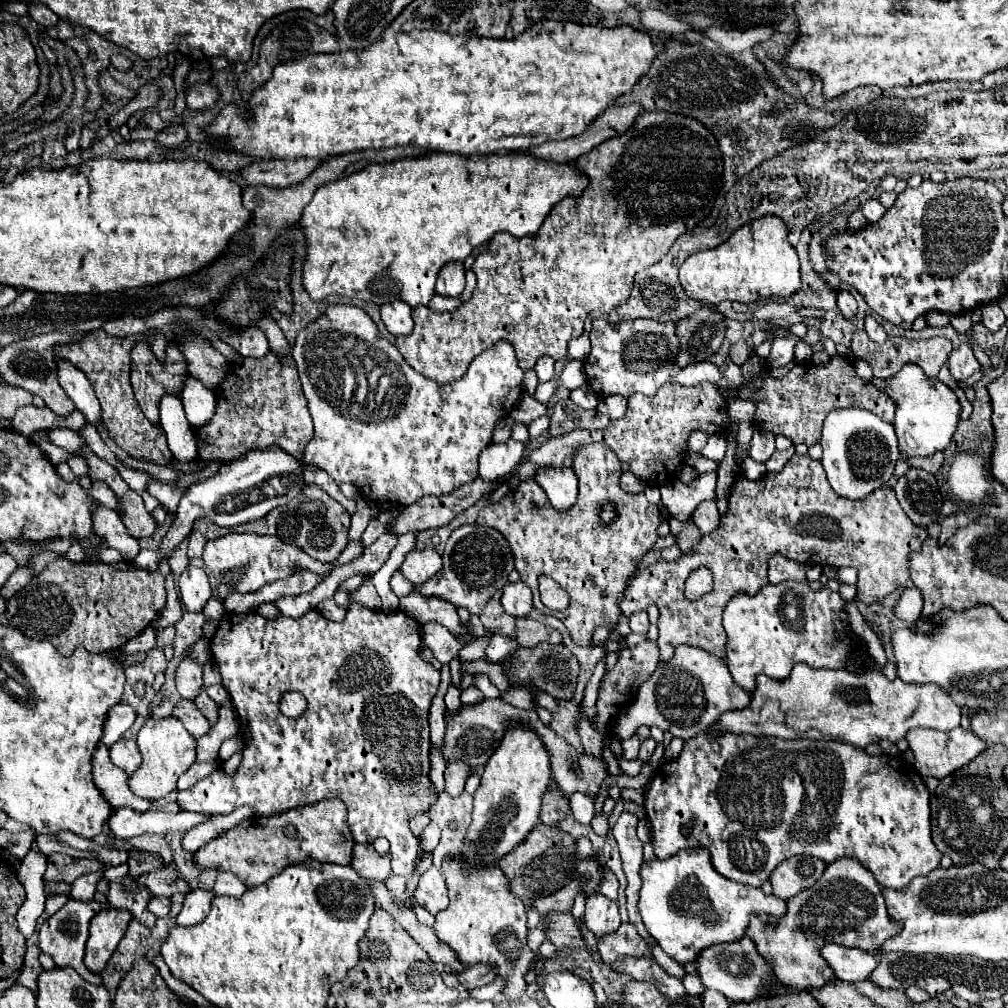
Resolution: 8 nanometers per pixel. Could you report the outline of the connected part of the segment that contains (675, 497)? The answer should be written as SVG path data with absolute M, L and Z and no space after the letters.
M715 472L699 474L691 484L683 484L681 480L665 482L665 486L661 486L663 508L677 520L685 522L701 502L715 500L715 484Z

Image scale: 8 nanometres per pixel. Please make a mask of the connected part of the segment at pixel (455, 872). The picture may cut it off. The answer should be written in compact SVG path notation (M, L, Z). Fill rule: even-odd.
M447 856L443 860L443 874L449 890L449 906L435 916L435 934L441 942L449 944L465 966L477 962L489 962L499 968L499 974L507 978L505 996L519 1000L525 994L525 972L535 958L527 948L527 918L525 904L509 890L505 872L497 866L469 866L459 856Z

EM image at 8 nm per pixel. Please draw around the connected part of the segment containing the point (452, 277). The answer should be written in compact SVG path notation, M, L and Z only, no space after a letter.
M449 262L439 270L435 292L441 296L459 296L465 288L465 268L461 262Z

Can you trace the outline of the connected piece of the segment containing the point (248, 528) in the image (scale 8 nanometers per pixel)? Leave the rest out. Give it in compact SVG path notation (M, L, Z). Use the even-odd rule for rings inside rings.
M305 486L305 490L301 492L301 498L297 498L297 502L289 502L289 506L275 508L265 518L259 518L255 522L247 522L237 528L219 528L213 522L203 518L203 520L195 522L195 530L199 530L207 540L215 540L215 538L229 534L229 532L269 534L269 536L281 538L283 542L299 546L311 558L317 558L321 562L333 562L345 550L345 546L349 542L349 536L347 536L349 520L351 520L351 516L347 514L347 510L339 502L335 502L331 496L327 496L321 488Z

